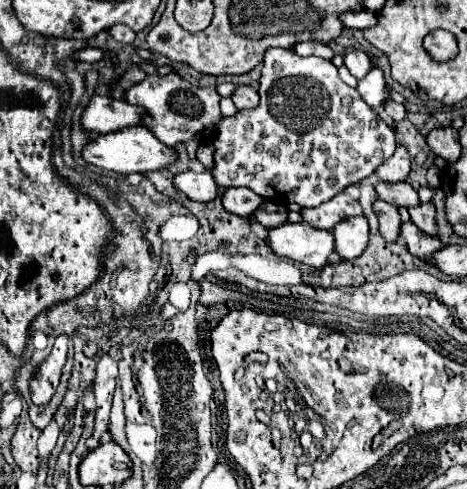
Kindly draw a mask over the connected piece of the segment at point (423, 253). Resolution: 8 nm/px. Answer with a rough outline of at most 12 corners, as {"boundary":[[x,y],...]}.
{"boundary":[[412,221],[400,225],[398,239],[408,251],[428,259],[442,245]]}

